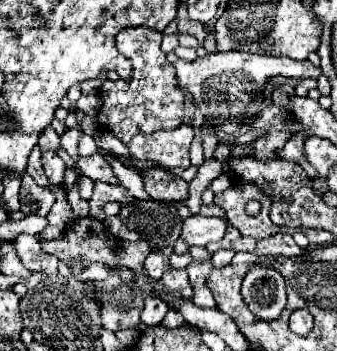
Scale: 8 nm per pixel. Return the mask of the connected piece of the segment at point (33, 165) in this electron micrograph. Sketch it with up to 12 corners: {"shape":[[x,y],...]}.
{"shape":[[40,150],[30,154],[26,172],[40,186],[50,186],[42,164]]}

